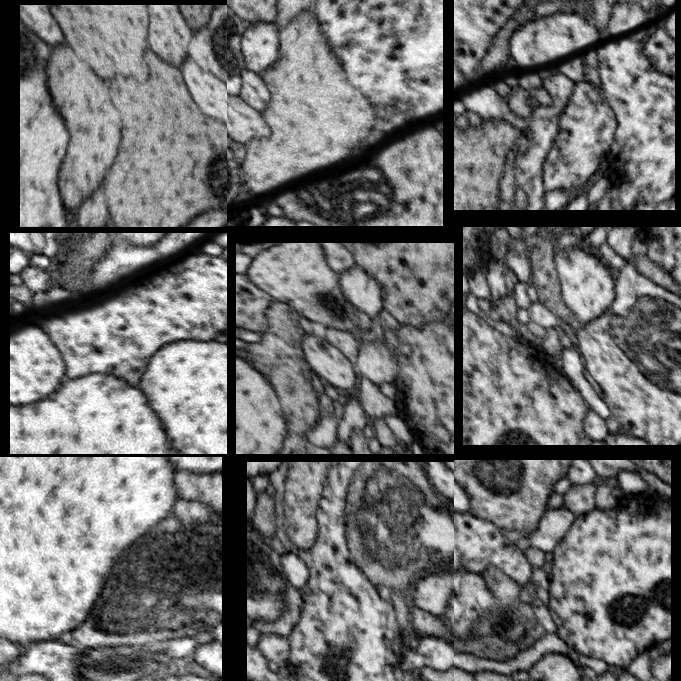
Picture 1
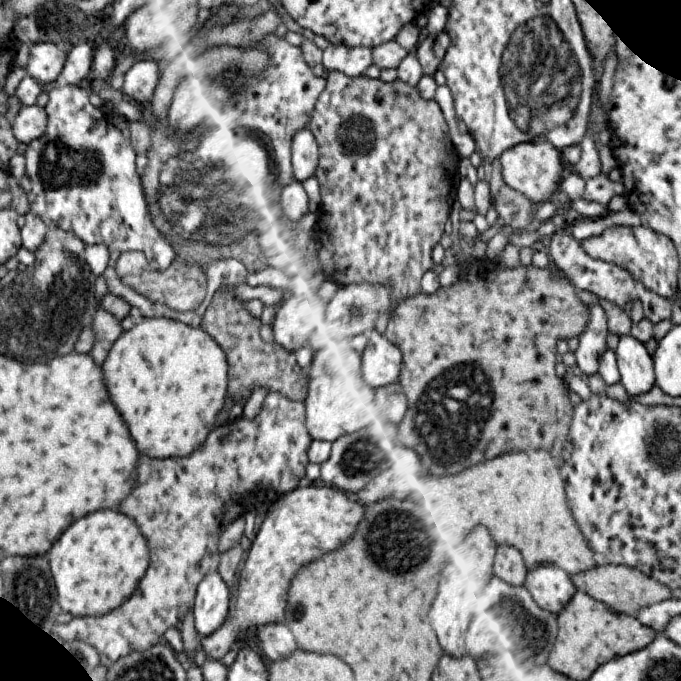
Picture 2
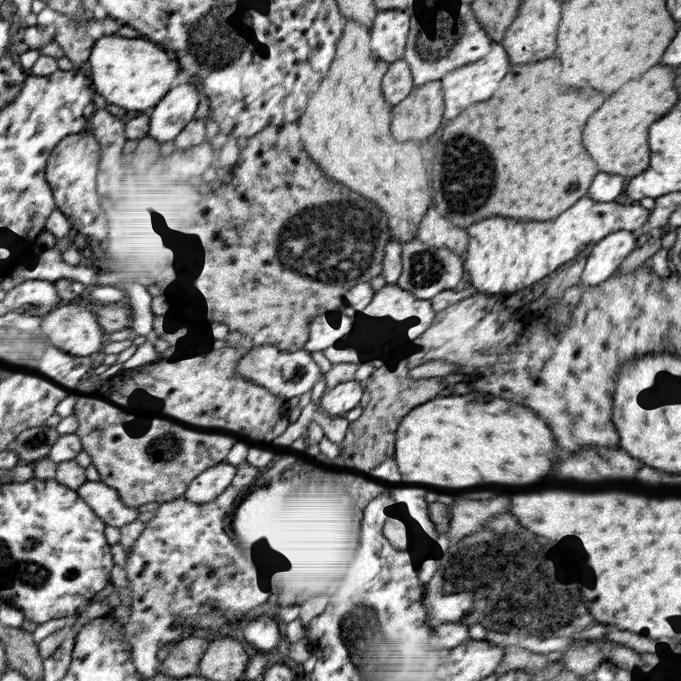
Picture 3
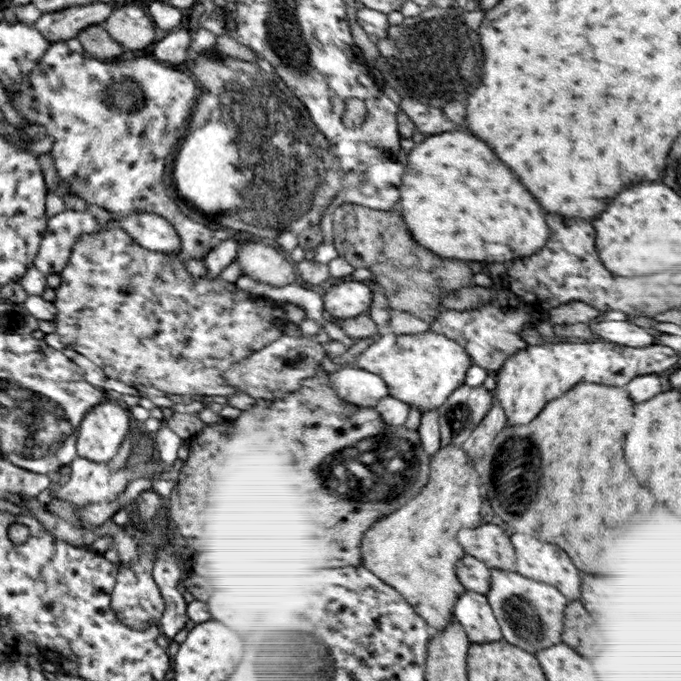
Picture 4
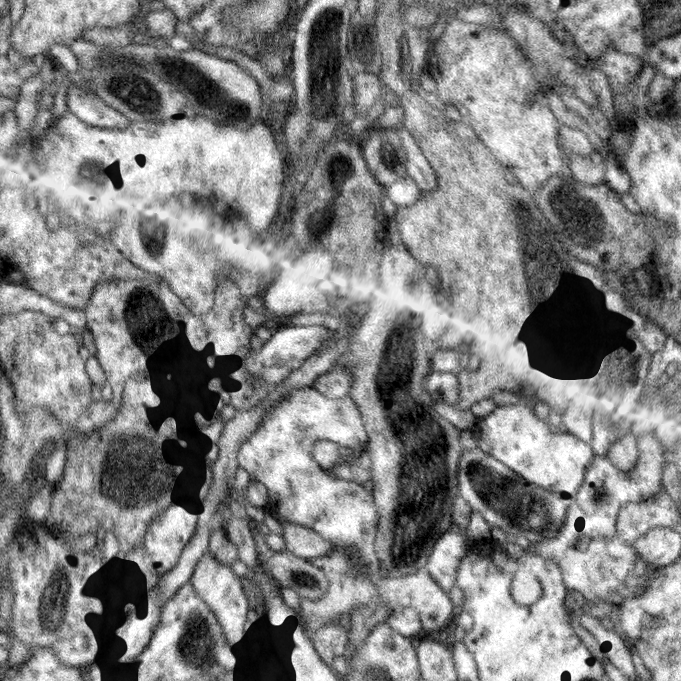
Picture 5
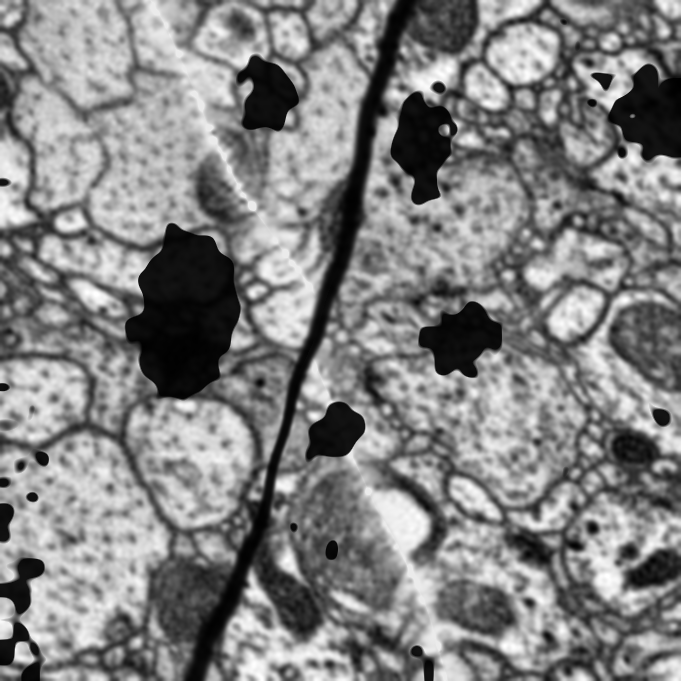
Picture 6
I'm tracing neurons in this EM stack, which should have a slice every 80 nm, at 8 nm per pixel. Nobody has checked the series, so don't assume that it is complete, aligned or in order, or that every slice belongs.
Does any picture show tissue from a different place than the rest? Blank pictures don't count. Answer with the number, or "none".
5

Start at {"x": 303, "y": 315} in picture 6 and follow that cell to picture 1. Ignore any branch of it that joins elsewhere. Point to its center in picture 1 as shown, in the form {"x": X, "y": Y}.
{"x": 295, "y": 275}

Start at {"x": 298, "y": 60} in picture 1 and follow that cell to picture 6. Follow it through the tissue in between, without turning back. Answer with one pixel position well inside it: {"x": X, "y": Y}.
{"x": 350, "y": 125}

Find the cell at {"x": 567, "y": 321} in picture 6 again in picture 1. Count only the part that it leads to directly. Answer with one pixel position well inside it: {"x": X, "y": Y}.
{"x": 586, "y": 288}

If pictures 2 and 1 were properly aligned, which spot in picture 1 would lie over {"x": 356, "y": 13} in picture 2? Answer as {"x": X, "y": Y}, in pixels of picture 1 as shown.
{"x": 592, "y": 553}

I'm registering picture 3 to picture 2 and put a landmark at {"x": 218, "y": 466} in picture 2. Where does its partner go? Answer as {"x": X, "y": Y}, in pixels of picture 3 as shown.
{"x": 503, "y": 363}

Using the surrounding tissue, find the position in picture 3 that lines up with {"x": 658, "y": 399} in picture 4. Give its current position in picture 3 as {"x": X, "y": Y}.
{"x": 620, "y": 176}

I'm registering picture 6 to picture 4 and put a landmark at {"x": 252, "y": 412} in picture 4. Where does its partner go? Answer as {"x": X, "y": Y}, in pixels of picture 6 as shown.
{"x": 417, "y": 293}

